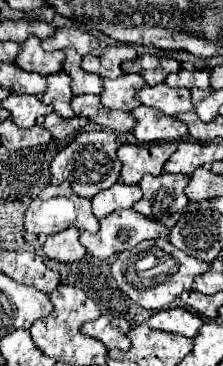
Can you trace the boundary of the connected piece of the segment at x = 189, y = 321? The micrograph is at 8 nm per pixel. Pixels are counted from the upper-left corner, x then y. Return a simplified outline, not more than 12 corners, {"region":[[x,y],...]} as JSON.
{"region":[[185,307],[157,311],[149,317],[151,329],[167,329],[195,337],[201,317]]}

